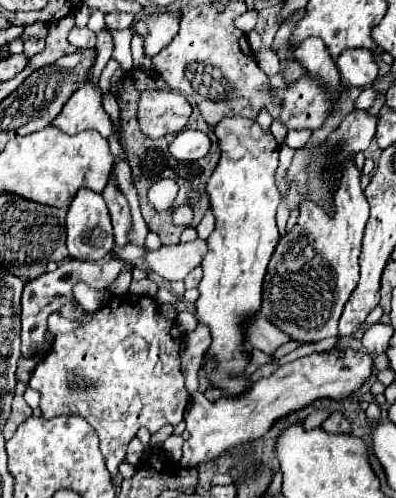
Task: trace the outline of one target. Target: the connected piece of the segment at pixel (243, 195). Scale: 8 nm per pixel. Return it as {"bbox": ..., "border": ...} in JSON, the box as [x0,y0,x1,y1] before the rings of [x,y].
{"bbox":[196,117,280,395],"border":[[[224,117],[214,133],[220,145],[220,161],[210,181],[206,195],[216,219],[216,227],[206,239],[208,253],[202,259],[204,277],[198,285],[200,299],[196,301],[196,317],[212,331],[212,345],[208,349],[210,361],[204,365],[214,387],[224,395],[238,395],[250,385],[246,377],[228,377],[242,373],[250,363],[244,347],[244,325],[260,309],[262,281],[268,259],[272,257],[280,239],[276,227],[276,207],[280,201],[274,183],[278,167],[278,143],[270,131],[264,131],[254,119]]]}

